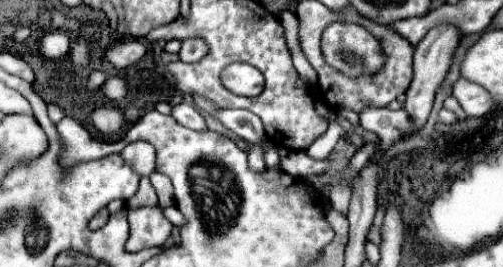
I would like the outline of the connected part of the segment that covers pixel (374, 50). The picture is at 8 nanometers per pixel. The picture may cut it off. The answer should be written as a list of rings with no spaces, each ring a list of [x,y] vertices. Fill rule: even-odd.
[[[331,23],[329,29],[325,29],[321,39],[321,49],[325,55],[325,61],[329,61],[331,67],[337,71],[359,77],[363,73],[375,73],[381,69],[385,55],[381,51],[379,41],[367,33],[359,25],[349,23]],[[345,53],[353,53],[357,61],[349,63],[343,59]]]

